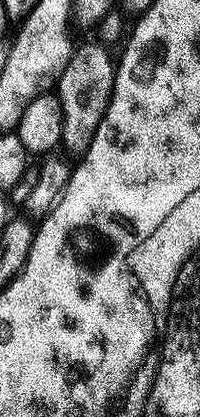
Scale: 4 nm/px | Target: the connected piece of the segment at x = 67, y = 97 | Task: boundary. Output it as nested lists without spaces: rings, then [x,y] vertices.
[[[91,39],[75,48],[74,54],[68,59],[62,74],[58,76],[56,92],[62,110],[64,111],[64,131],[62,132],[62,145],[75,155],[81,155],[86,152],[86,148],[92,143],[96,135],[96,127],[100,127],[100,119],[104,119],[104,111],[108,111],[108,103],[112,99],[114,90],[114,71],[116,68],[116,57],[107,46]]]

